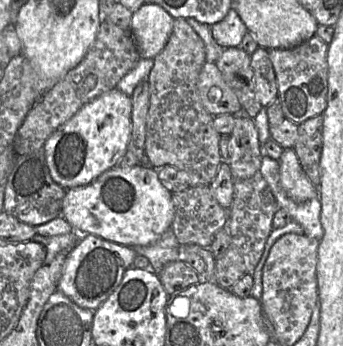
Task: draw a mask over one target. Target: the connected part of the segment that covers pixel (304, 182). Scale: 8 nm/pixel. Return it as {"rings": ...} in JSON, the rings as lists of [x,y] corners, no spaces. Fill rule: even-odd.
{"rings":[[[294,148],[283,150],[279,165],[281,186],[293,201],[304,203],[318,198],[318,187],[305,174]]]}

